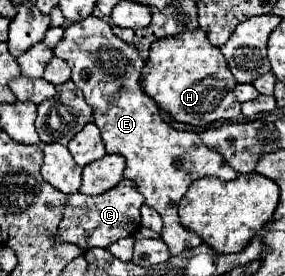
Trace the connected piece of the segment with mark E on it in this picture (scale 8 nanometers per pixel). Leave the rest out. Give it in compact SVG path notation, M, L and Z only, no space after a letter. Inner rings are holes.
M89 16L83 22L69 24L65 28L65 34L61 38L61 42L53 48L53 53L59 58L63 58L69 68L71 68L71 80L81 88L85 102L93 108L93 122L99 126L103 140L105 140L105 148L109 154L121 154L125 158L125 178L137 182L139 192L145 196L145 204L155 208L159 212L159 216L163 218L165 226L161 232L161 240L167 244L171 256L181 254L187 248L195 248L197 244L197 236L191 234L187 228L183 228L179 224L179 216L177 216L177 204L183 198L183 194L187 192L187 186L197 180L197 178L205 178L205 176L217 176L221 180L233 180L237 178L237 172L221 158L221 154L217 154L215 150L209 150L199 134L195 132L181 132L171 128L159 114L159 106L153 102L153 98L149 98L143 88L141 88L141 68L145 66L145 62L139 58L139 52L129 46L127 42L123 42L121 38L117 38L111 30L111 26L97 16ZM103 70L119 70L119 76L113 74L105 74Z

